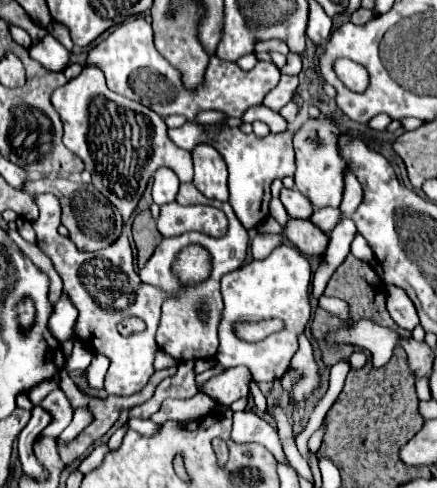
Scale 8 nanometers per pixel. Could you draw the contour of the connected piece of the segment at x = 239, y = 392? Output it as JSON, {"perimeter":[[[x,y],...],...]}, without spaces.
{"perimeter":[[[234,367],[222,371],[220,375],[210,377],[198,389],[218,405],[228,407],[230,403],[248,395],[248,381],[250,381],[250,371],[244,367]]]}

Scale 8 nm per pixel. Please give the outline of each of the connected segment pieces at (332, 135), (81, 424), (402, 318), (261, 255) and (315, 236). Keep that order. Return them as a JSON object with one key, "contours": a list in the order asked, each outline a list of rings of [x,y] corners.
{"contours":[[[[330,117],[326,119],[306,119],[306,123],[296,131],[294,135],[294,151],[296,151],[296,175],[294,183],[296,189],[306,195],[312,203],[312,207],[338,207],[342,199],[344,179],[342,173],[346,169],[346,163],[342,161],[338,153],[338,135],[340,129],[332,125],[334,121]]],[[[76,409],[72,423],[60,433],[62,439],[74,439],[88,423],[90,423],[90,413],[88,413],[88,409]]],[[[386,285],[386,303],[388,303],[388,311],[392,319],[396,321],[396,325],[408,331],[412,331],[418,325],[416,307],[404,289],[398,289],[396,285]]],[[[256,235],[254,241],[250,243],[252,255],[254,259],[266,259],[278,245],[284,245],[284,237],[282,235]]],[[[288,219],[282,235],[302,253],[322,255],[328,247],[328,235],[320,231],[310,219]]]]}

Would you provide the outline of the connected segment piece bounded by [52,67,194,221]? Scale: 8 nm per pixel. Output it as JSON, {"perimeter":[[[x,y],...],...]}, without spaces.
{"perimeter":[[[84,67],[76,79],[68,81],[66,85],[58,87],[52,93],[52,105],[56,107],[56,111],[64,123],[64,145],[84,161],[86,169],[92,175],[92,185],[106,199],[110,199],[110,203],[122,213],[124,221],[130,219],[130,215],[136,209],[136,203],[140,201],[150,177],[160,167],[172,169],[180,181],[192,181],[192,177],[194,177],[192,155],[190,155],[190,151],[178,149],[178,145],[174,145],[168,139],[168,135],[166,135],[168,127],[166,127],[164,119],[160,115],[156,115],[152,109],[110,91],[106,81],[104,81],[104,73],[100,69]]]}

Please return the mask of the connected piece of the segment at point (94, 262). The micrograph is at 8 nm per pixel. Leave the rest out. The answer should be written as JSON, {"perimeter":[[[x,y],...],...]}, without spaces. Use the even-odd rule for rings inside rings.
{"perimeter":[[[46,193],[38,195],[36,203],[40,207],[40,217],[32,223],[36,231],[36,245],[52,259],[54,269],[64,281],[64,293],[78,309],[74,337],[88,345],[94,353],[102,353],[110,359],[110,367],[104,379],[104,389],[110,395],[138,393],[154,373],[154,357],[158,353],[154,337],[166,293],[140,281],[132,267],[132,249],[124,233],[118,237],[118,241],[114,241],[114,245],[108,245],[98,253],[82,253],[68,237],[62,237],[56,229],[56,219],[60,219],[60,201]],[[126,317],[140,317],[146,323],[146,331],[132,337],[122,337],[118,333],[118,323]]]}

